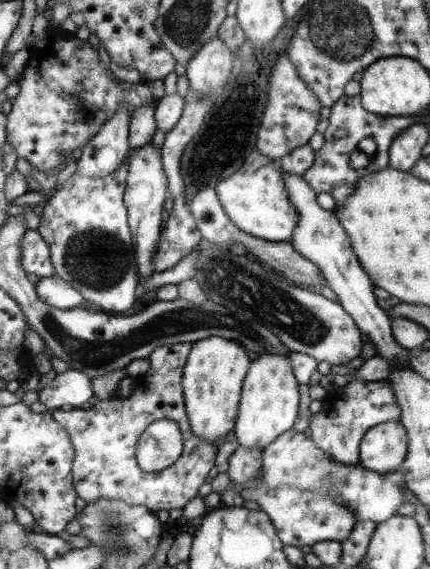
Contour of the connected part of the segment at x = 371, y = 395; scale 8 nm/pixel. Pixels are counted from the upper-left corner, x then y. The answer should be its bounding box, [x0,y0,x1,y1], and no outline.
[309,378,400,464]

